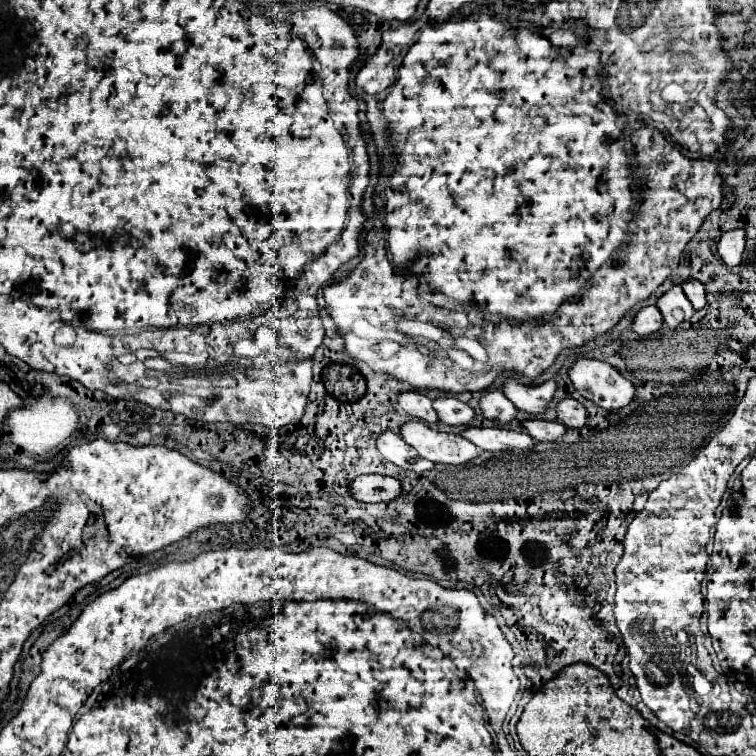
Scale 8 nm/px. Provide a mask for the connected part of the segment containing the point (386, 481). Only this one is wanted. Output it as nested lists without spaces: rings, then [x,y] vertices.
[[[360,475],[350,485],[348,491],[356,501],[364,503],[378,503],[378,501],[392,501],[400,495],[400,481],[394,477],[384,475]]]

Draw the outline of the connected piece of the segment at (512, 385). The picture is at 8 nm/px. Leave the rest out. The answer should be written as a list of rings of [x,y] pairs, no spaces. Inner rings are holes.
[[[506,379],[502,383],[502,391],[514,403],[516,409],[536,415],[536,413],[542,413],[548,401],[554,397],[556,381],[548,379],[540,385],[526,385],[518,379]]]

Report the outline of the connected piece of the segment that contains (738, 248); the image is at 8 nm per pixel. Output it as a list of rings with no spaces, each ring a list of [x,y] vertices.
[[[728,231],[720,237],[718,241],[718,253],[722,257],[722,261],[728,265],[728,267],[734,267],[734,265],[740,265],[740,259],[742,259],[742,253],[744,253],[744,245],[746,245],[746,239],[744,239],[744,231]]]

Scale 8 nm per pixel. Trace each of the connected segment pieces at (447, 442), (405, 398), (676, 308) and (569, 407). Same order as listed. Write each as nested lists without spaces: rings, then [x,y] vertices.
[[[406,421],[400,427],[400,437],[414,447],[424,459],[432,463],[446,463],[446,465],[462,465],[474,457],[478,457],[478,449],[468,439],[454,435],[454,433],[442,433],[436,429],[430,429],[428,425],[420,421]]]
[[[418,391],[400,393],[398,395],[398,405],[400,405],[402,411],[406,411],[412,417],[418,417],[420,421],[426,421],[426,423],[436,423],[438,421],[436,411],[432,407],[432,401]]]
[[[674,285],[664,295],[660,295],[660,299],[656,301],[656,307],[660,309],[660,313],[664,317],[664,323],[668,327],[676,327],[676,325],[688,321],[694,313],[694,309],[688,303],[688,299],[686,299],[680,285]]]
[[[566,397],[566,399],[558,401],[556,403],[556,413],[558,413],[558,421],[564,423],[566,427],[572,427],[572,429],[580,429],[588,421],[586,409],[572,397]]]

